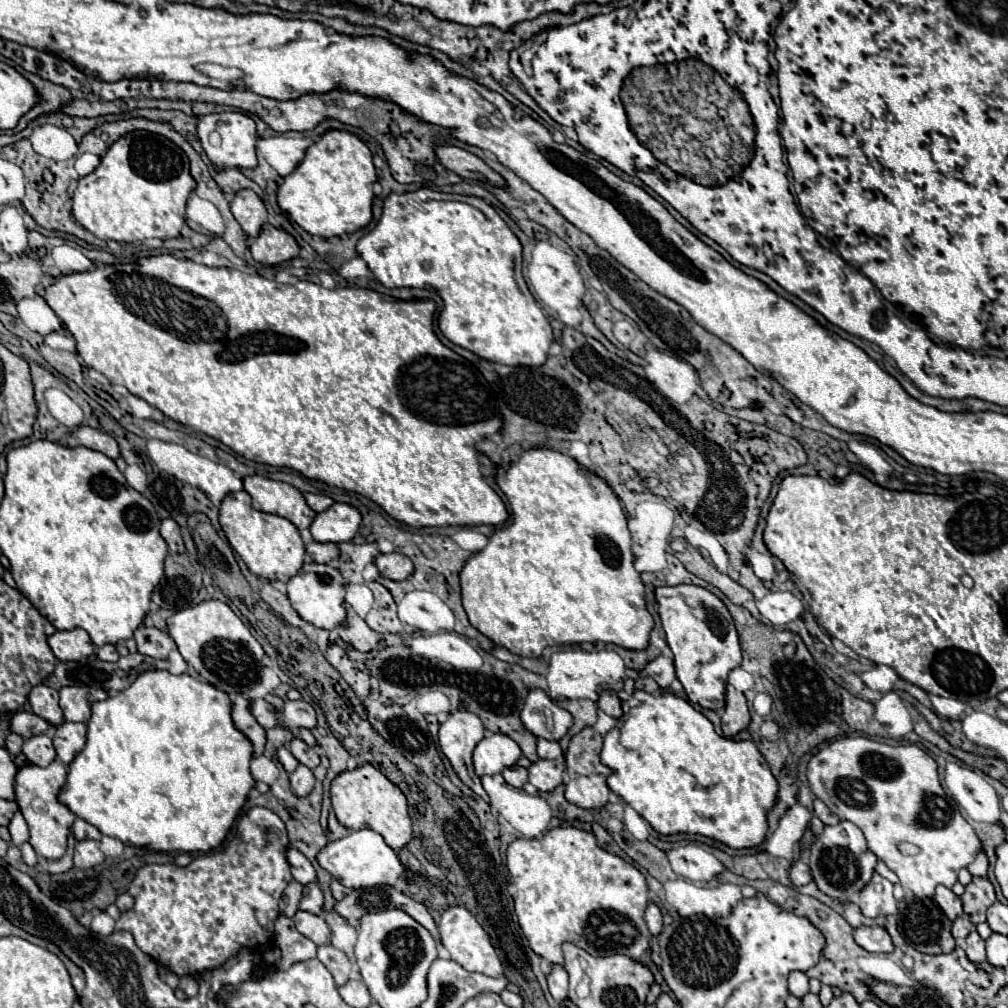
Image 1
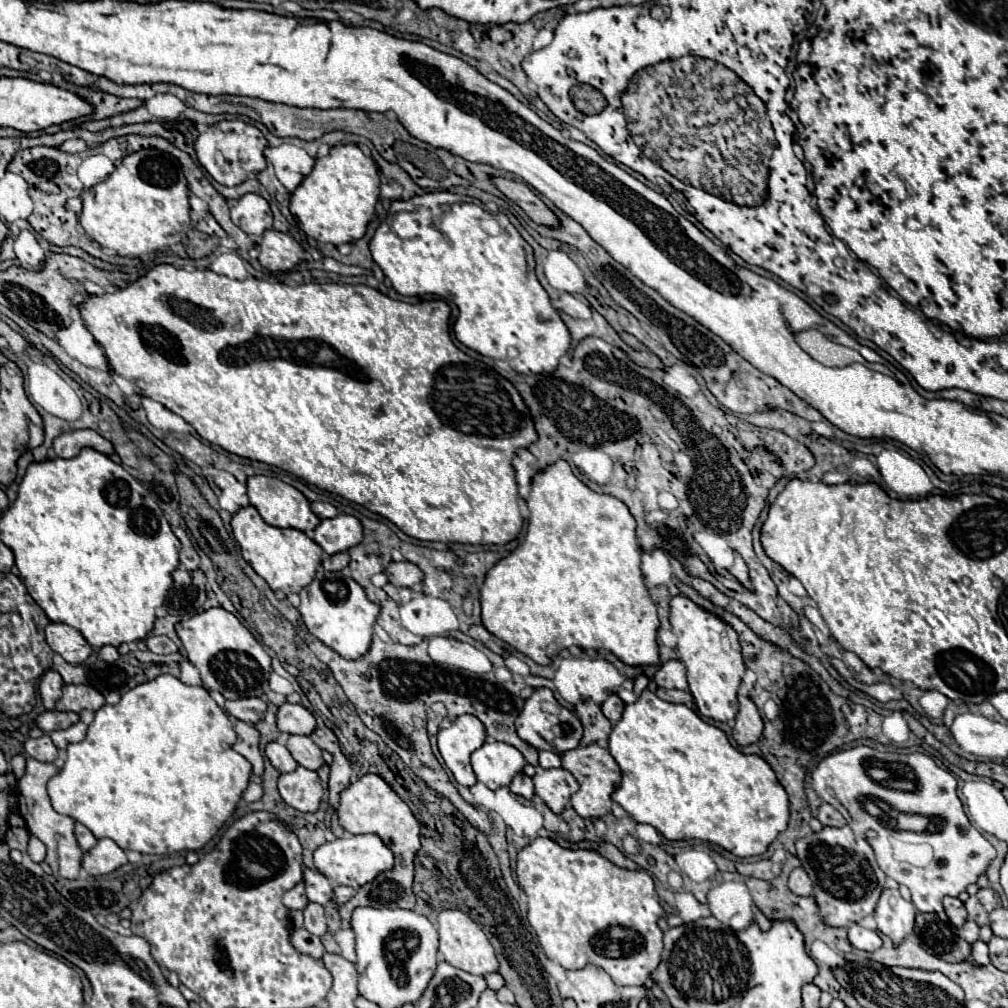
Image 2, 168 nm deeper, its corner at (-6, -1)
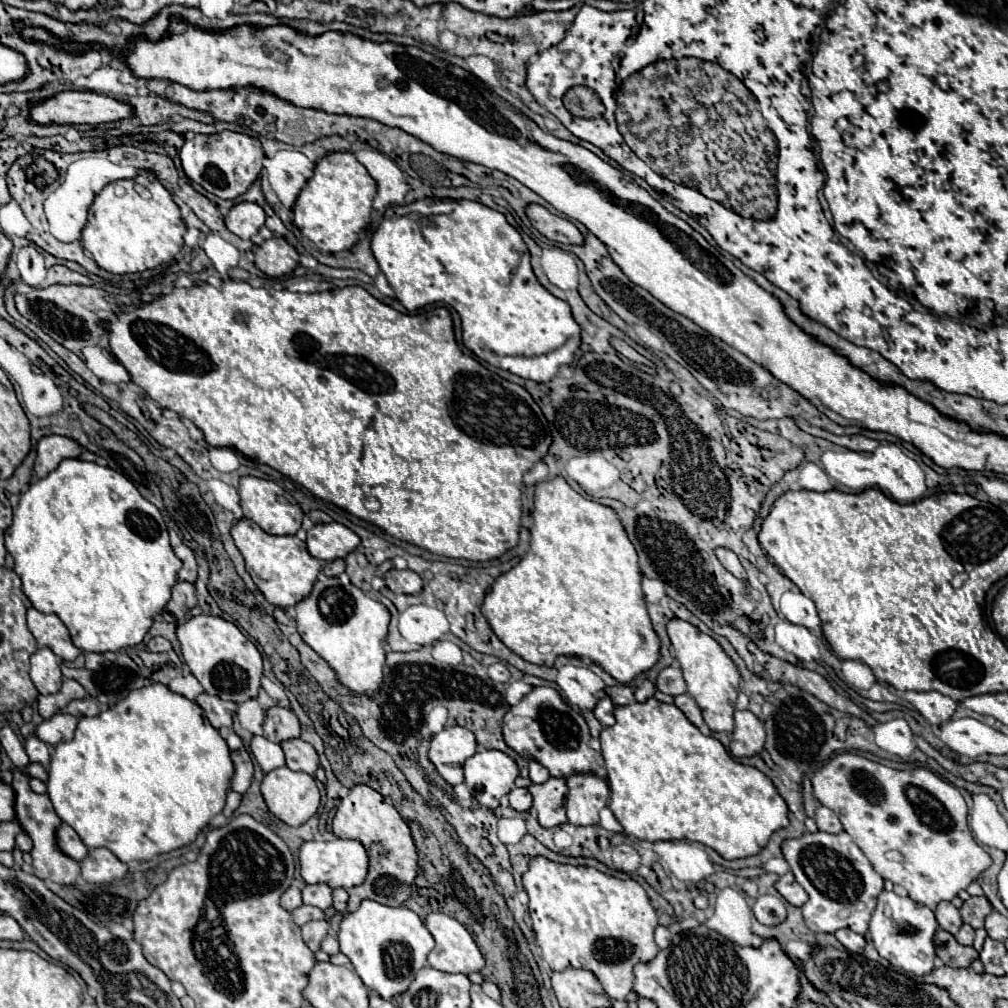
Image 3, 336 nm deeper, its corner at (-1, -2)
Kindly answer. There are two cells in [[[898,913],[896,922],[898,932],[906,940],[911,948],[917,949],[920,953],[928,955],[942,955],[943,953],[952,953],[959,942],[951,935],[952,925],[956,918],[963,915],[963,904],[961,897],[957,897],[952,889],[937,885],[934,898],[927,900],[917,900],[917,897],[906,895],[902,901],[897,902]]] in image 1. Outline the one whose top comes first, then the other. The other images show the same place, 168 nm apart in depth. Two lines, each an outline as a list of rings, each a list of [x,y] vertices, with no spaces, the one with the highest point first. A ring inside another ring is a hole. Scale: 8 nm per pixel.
[[[937,885],[933,900],[940,906],[940,909],[950,921],[954,922],[956,918],[962,917],[963,904],[961,897],[957,897],[952,889],[948,889],[944,885]]]
[[[907,894],[897,904],[898,932],[911,948],[935,956],[956,949],[959,942],[951,935],[953,922],[933,898],[917,900],[917,897]]]

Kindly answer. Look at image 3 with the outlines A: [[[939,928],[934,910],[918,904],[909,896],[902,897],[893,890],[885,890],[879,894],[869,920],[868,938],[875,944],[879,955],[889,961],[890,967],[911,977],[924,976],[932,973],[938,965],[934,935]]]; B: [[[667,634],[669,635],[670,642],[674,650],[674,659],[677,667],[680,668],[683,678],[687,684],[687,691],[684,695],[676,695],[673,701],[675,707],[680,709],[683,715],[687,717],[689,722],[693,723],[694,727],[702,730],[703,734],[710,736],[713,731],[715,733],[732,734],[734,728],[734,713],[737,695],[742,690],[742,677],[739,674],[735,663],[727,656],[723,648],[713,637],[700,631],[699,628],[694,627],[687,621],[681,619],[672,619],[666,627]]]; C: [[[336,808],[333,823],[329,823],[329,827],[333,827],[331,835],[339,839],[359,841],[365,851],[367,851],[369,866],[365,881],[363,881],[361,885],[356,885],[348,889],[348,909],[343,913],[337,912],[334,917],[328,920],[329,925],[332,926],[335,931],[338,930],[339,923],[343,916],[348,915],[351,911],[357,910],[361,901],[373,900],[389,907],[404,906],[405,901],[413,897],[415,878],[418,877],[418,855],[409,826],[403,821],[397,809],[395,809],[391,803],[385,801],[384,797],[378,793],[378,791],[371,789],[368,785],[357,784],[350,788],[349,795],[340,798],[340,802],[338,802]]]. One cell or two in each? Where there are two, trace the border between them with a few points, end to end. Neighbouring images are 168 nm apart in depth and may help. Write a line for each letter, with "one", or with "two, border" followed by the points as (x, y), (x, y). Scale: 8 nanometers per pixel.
A: one
B: two, border (686, 694), (696, 702), (701, 711), (702, 719), (711, 732)
C: one

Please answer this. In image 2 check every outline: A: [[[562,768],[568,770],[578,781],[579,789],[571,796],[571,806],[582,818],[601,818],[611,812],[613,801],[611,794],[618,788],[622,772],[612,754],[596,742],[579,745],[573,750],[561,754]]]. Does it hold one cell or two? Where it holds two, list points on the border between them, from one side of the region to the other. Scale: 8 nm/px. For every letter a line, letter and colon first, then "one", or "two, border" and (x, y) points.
A: one

